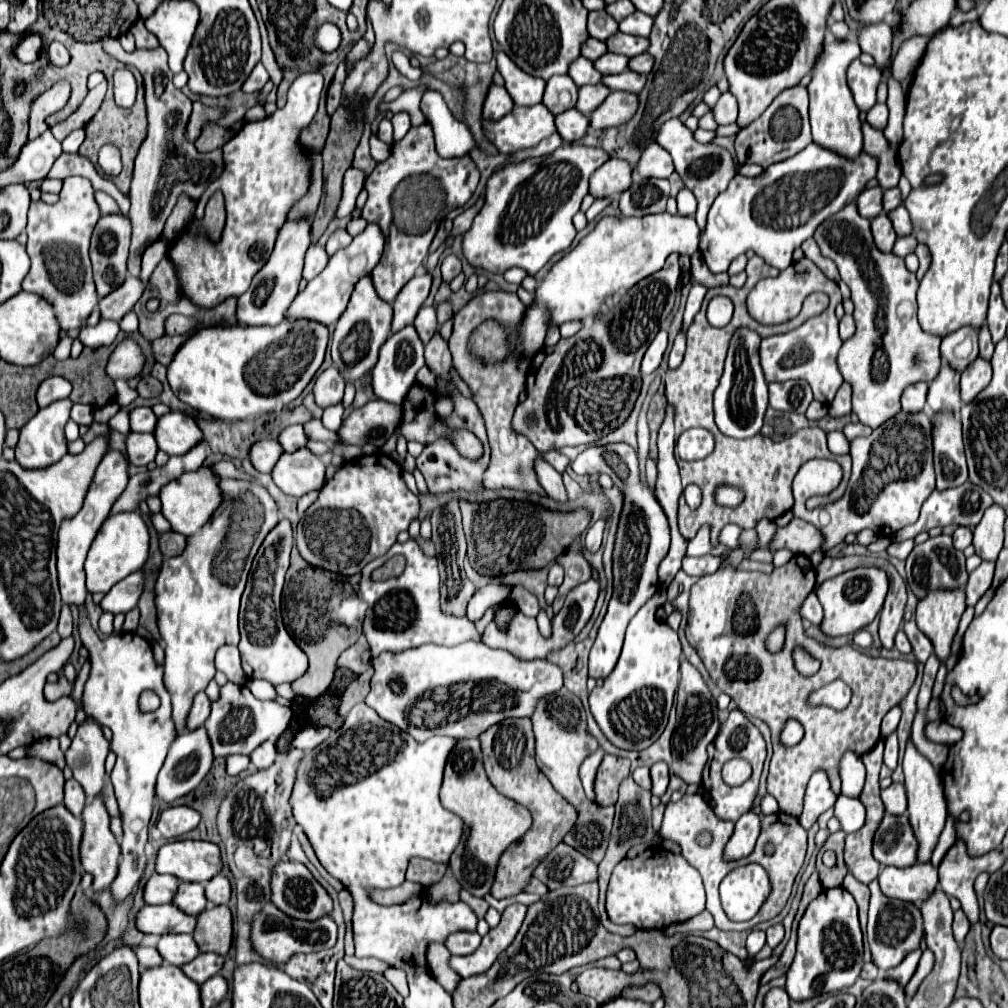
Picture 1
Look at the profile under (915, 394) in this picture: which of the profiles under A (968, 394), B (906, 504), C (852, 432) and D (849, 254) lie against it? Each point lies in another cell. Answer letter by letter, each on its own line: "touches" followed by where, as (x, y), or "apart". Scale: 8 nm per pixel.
A: apart
B: touches (914, 412)
C: apart
D: touches (907, 387)

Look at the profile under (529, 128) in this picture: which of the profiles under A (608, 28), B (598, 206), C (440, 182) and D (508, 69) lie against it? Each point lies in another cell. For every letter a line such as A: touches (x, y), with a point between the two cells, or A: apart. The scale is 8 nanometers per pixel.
A: apart
B: apart
C: apart
D: touches (528, 105)

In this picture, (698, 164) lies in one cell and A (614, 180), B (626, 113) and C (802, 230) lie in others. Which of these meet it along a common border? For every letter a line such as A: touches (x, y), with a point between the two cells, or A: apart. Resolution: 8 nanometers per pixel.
A: apart
B: apart
C: touches (715, 198)

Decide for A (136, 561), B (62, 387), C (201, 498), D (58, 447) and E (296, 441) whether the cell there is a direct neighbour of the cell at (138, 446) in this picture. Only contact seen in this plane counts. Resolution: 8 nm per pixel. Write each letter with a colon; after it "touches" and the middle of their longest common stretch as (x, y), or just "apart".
A: apart
B: apart
C: apart
D: apart
E: apart

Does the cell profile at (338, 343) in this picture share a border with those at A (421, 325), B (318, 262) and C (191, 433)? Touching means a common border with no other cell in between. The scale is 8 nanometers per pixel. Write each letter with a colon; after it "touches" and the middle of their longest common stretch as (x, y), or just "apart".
A: apart
B: apart
C: apart

